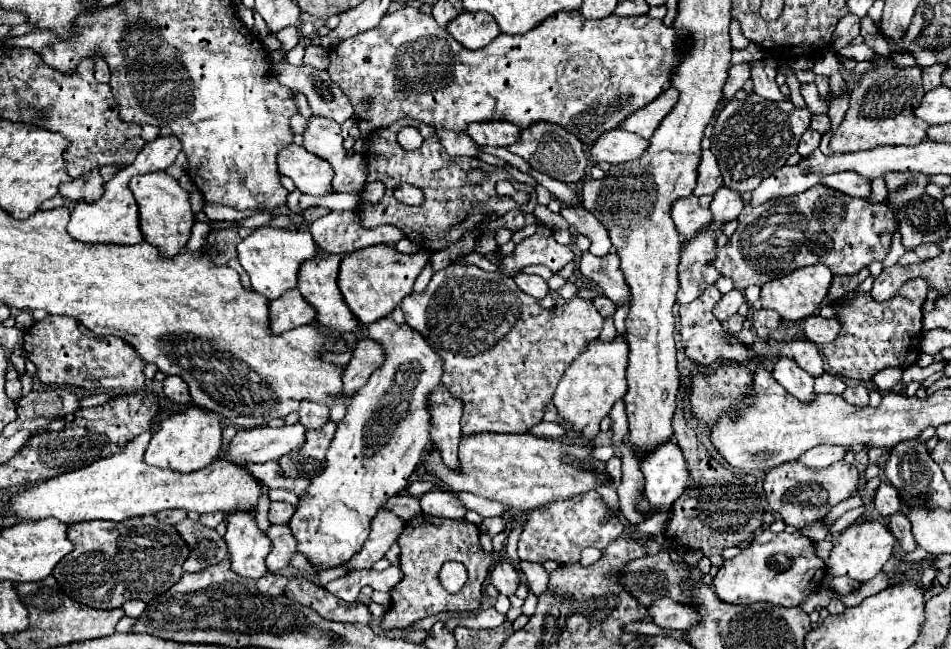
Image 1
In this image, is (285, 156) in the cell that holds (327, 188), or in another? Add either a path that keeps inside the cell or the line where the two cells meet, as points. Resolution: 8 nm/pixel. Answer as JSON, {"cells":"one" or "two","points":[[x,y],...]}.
{"cells":"one","points":[[310,174]]}

